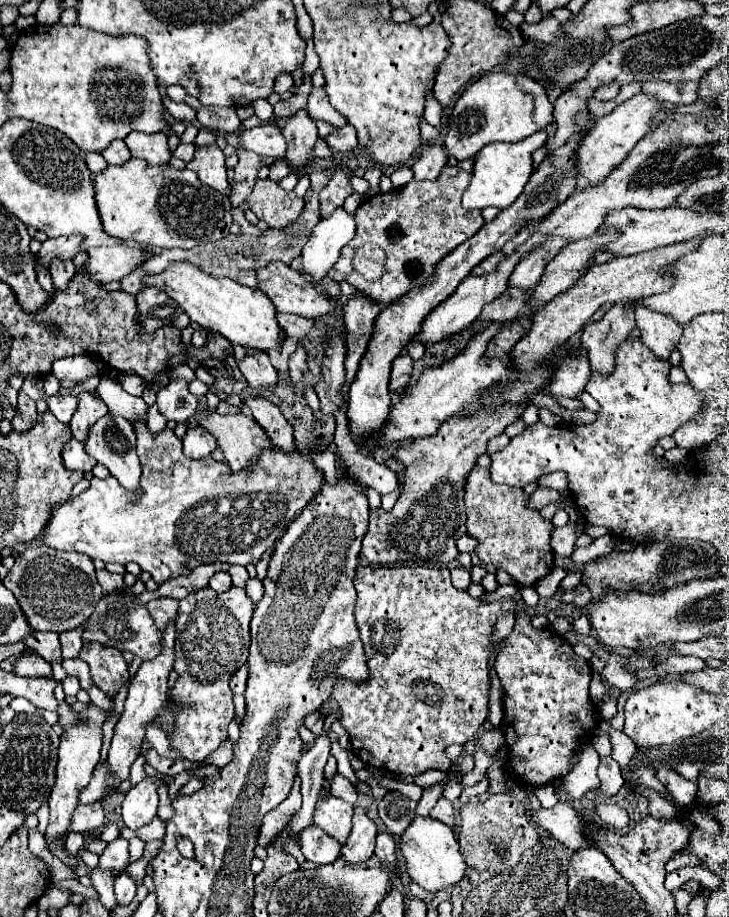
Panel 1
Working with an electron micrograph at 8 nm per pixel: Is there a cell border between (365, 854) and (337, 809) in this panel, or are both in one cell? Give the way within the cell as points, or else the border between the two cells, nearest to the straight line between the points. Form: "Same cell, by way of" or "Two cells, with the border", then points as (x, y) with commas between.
Two cells, with the border (341, 844), (344, 844), (348, 840), (348, 837), (350, 836), (353, 827), (352, 817), (354, 814), (354, 806)

